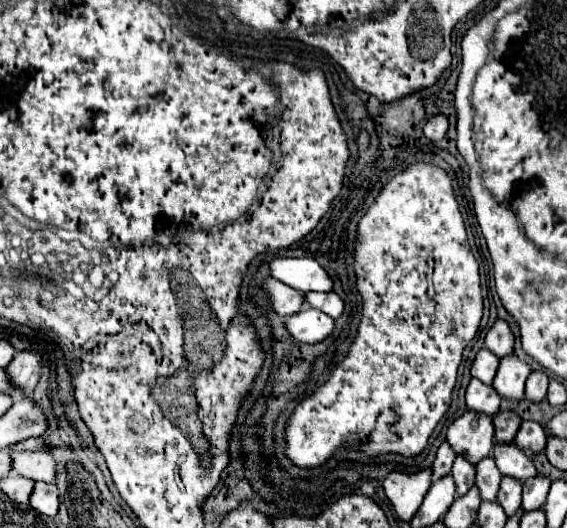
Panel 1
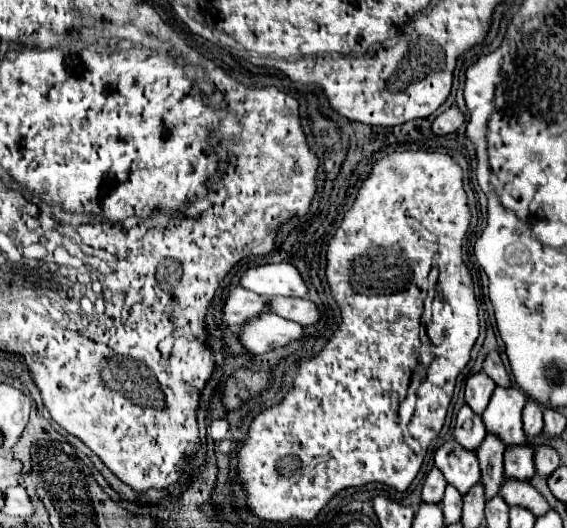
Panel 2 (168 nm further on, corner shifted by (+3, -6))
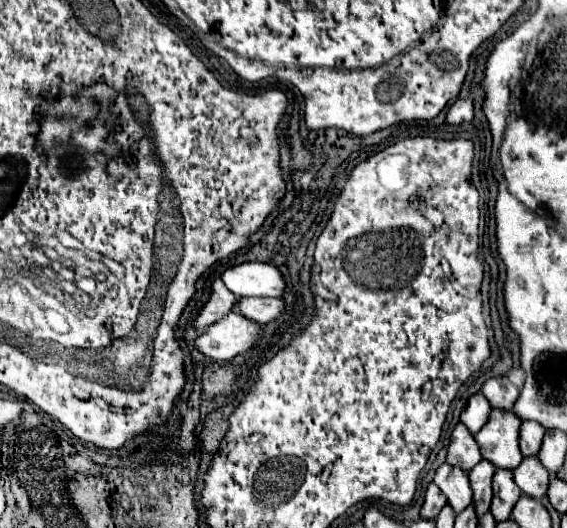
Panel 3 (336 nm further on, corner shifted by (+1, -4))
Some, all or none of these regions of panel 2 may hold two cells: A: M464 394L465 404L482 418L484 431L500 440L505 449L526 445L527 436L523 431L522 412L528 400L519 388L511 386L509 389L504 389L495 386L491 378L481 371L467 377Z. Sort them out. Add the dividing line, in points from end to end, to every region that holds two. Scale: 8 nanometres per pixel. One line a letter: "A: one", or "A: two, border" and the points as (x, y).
A: two, border (496, 386), (488, 401), (480, 416)

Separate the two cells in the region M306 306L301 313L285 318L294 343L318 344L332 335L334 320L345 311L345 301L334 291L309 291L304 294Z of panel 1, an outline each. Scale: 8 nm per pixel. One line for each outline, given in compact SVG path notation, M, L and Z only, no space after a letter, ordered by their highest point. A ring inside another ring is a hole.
M309 291L304 294L306 305L315 309L320 309L329 317L338 319L345 311L345 301L334 291L319 292Z
M305 306L301 313L285 318L286 328L294 343L318 344L332 335L335 318L329 317L320 309Z

